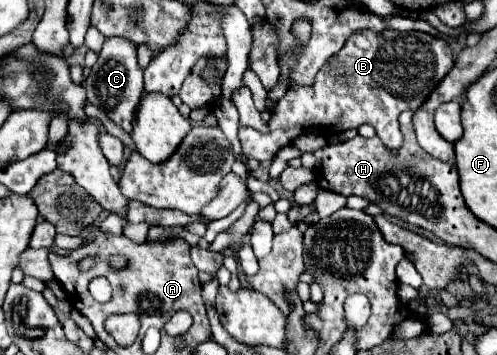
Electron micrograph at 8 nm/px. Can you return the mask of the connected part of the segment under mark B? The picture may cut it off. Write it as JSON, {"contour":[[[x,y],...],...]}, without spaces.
{"contour":[[[359,30],[355,32],[339,54],[331,56],[331,60],[319,70],[313,86],[295,86],[291,88],[275,106],[275,112],[269,120],[269,134],[259,134],[253,128],[241,127],[238,131],[239,142],[243,146],[243,154],[255,160],[273,160],[273,156],[295,138],[303,134],[319,134],[319,132],[345,132],[351,128],[359,128],[363,124],[371,124],[387,148],[399,148],[403,144],[403,136],[399,130],[399,114],[403,110],[413,110],[423,106],[429,94],[437,88],[439,80],[453,68],[451,48],[445,40],[437,36],[429,36],[425,32],[371,32]]]}

